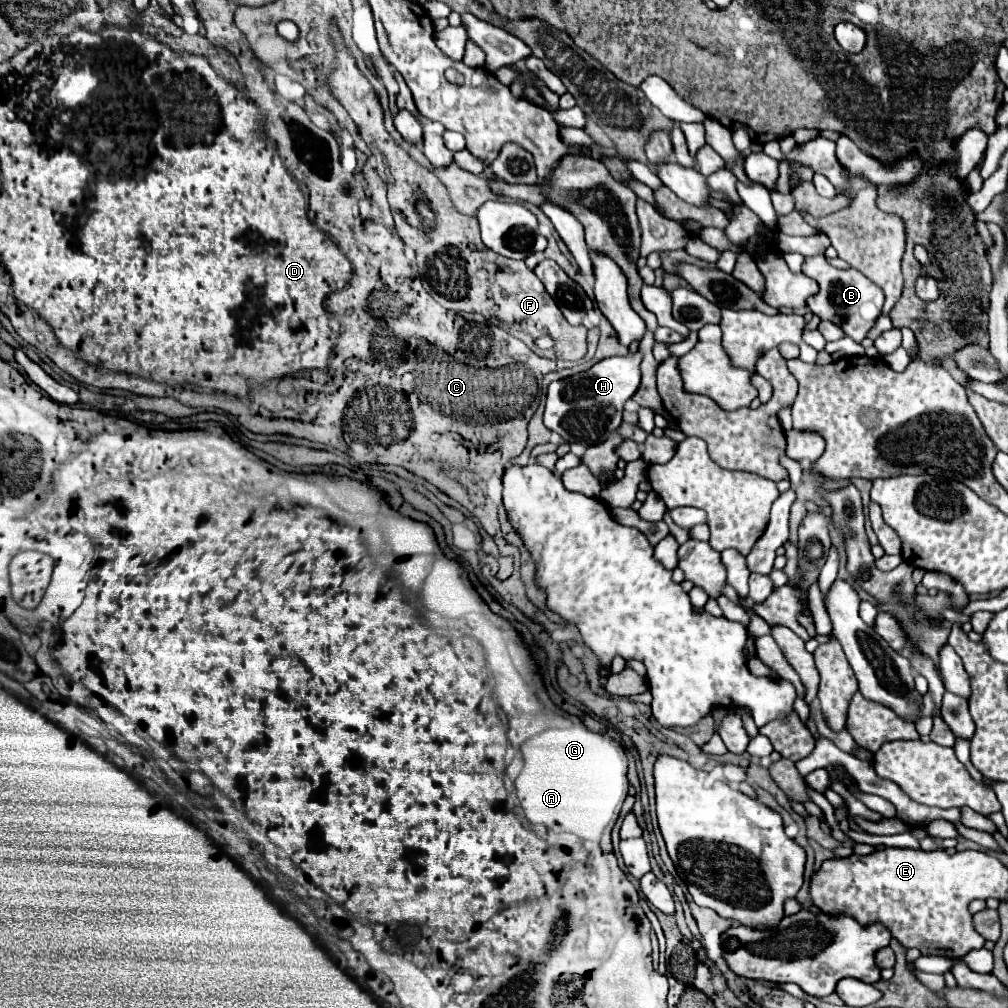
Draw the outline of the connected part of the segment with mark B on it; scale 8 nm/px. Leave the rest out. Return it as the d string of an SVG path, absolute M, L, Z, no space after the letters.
M824 254L810 256L804 260L802 272L810 278L814 278L820 284L820 292L812 298L808 298L808 308L820 316L822 320L830 320L838 324L846 336L850 336L854 342L862 342L868 334L868 330L874 326L876 318L882 314L882 304L884 304L884 294L878 286L874 286L862 272L850 268L850 270L838 270L834 268Z

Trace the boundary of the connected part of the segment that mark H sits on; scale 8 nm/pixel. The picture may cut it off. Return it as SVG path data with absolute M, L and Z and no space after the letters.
M640 352L632 356L612 356L594 364L590 370L548 386L544 410L546 428L558 432L566 442L600 444L622 424L624 404L640 386Z

